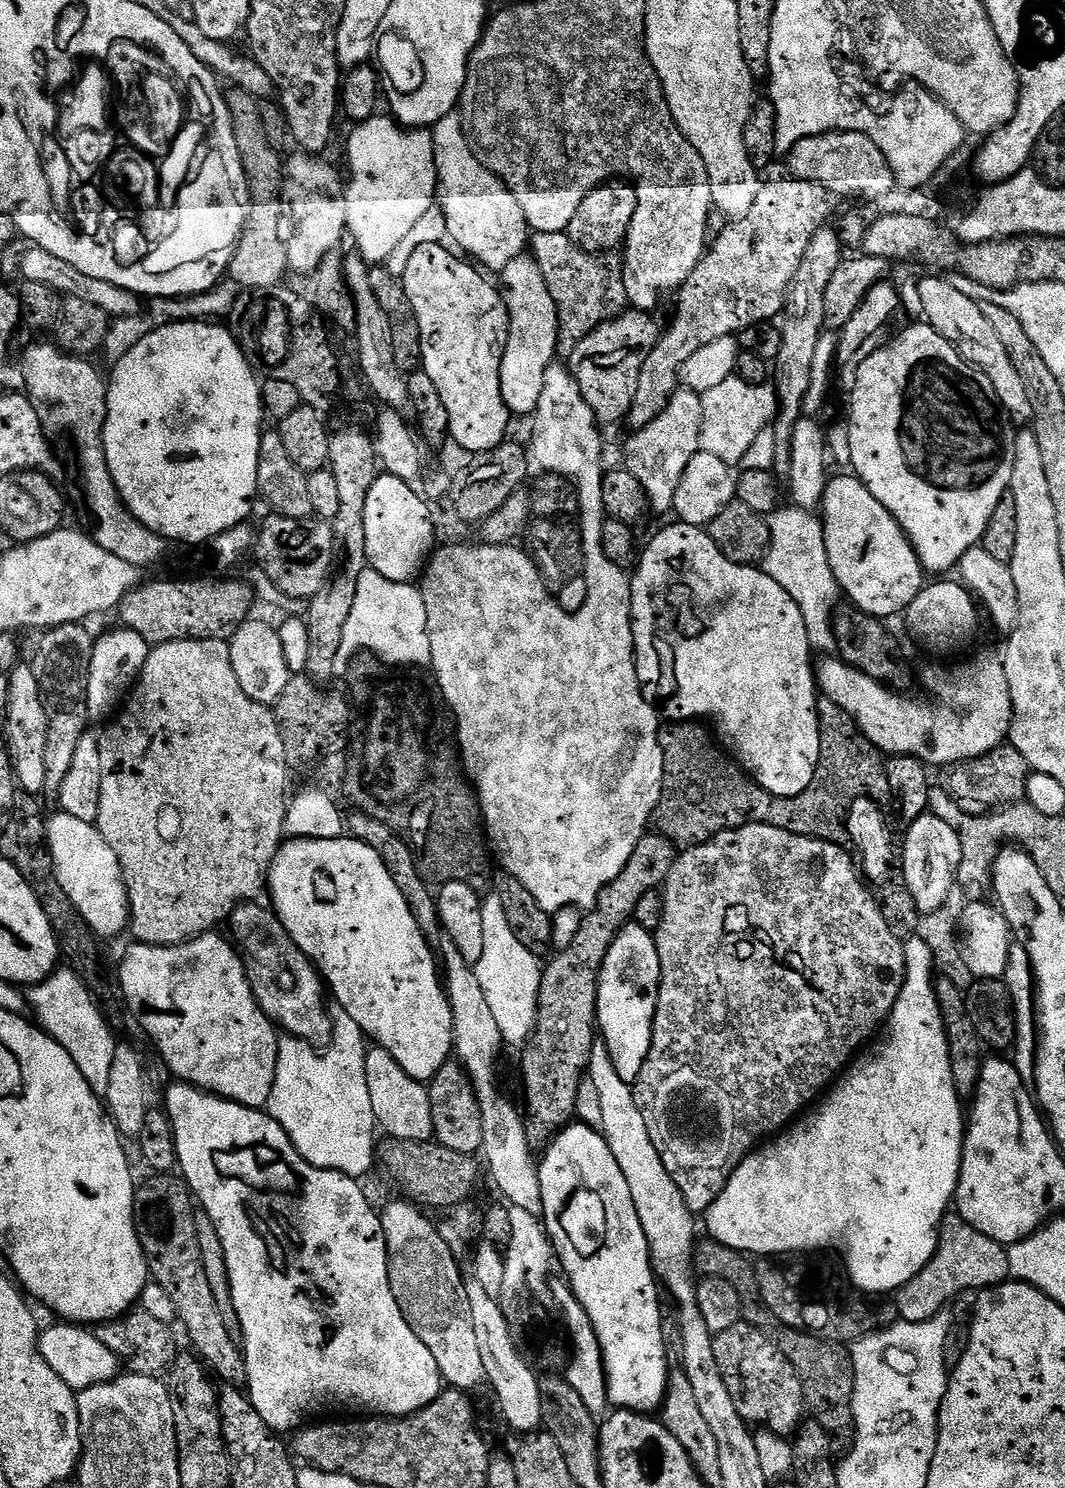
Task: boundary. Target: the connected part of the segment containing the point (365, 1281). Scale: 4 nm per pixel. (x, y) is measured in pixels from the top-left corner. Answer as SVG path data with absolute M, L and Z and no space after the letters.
M172 1082L168 1093L164 1096L163 1111L167 1112L168 1120L174 1130L176 1139L176 1159L178 1172L185 1184L188 1185L199 1207L207 1212L218 1230L218 1238L222 1238L222 1250L226 1254L226 1270L228 1281L232 1287L232 1301L234 1310L238 1314L238 1322L242 1326L244 1335L243 1353L246 1362L248 1382L246 1391L248 1401L262 1414L262 1422L270 1426L277 1434L295 1433L311 1421L323 1410L324 1404L336 1404L339 1400L349 1400L352 1404L364 1404L365 1413L375 1414L380 1418L394 1416L409 1416L421 1412L430 1402L440 1397L442 1391L442 1377L438 1370L438 1362L434 1362L434 1354L426 1350L422 1338L410 1330L410 1322L398 1310L398 1302L394 1302L394 1290L390 1290L388 1277L388 1251L386 1250L386 1234L382 1230L380 1212L372 1209L368 1196L359 1188L353 1177L342 1172L331 1172L325 1168L316 1168L290 1142L286 1130L276 1119L268 1115L267 1111L259 1108L247 1108L244 1104L236 1104L226 1100L195 1084Z

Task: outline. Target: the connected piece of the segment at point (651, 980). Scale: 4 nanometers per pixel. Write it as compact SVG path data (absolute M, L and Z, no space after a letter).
M629 922L618 938L614 938L610 954L606 954L596 1003L596 1022L602 1043L610 1050L614 1070L618 1070L622 1082L627 1084L635 1085L642 1074L642 1062L646 1062L646 1054L650 1054L659 993L660 959L655 935Z

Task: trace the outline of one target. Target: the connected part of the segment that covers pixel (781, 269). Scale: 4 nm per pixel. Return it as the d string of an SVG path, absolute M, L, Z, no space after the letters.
M795 178L761 183L758 198L746 218L733 220L722 230L722 238L705 251L694 274L678 289L676 317L660 334L660 341L642 362L638 390L626 424L639 430L650 426L678 391L690 354L718 338L739 337L750 326L775 321L784 311L784 300L810 238L825 227L836 208L837 197L821 184Z

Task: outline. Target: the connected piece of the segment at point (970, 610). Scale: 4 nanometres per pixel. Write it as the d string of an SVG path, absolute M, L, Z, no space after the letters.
M948 578L941 584L929 583L920 589L920 592L914 598L914 602L910 602L910 606L906 609L906 617L908 616L908 628L912 631L912 636L925 648L928 652L933 652L936 658L944 658L940 656L952 656L955 652L960 652L972 639L976 636L976 608L978 612L978 604L974 599L973 593L965 588L963 583L955 582L951 584Z

